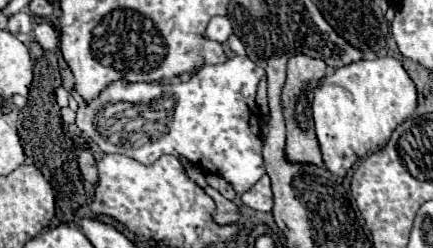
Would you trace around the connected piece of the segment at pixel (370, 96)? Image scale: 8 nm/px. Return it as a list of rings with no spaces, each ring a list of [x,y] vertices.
[[[385,56],[381,59],[360,60],[349,63],[345,67],[335,69],[333,75],[325,77],[319,87],[315,89],[315,99],[313,99],[313,121],[315,121],[315,133],[319,139],[319,147],[323,153],[323,163],[325,169],[339,179],[347,175],[347,171],[367,153],[383,147],[393,129],[403,123],[407,117],[413,115],[417,109],[417,89],[413,79],[407,75],[403,69],[401,61],[395,57]]]

